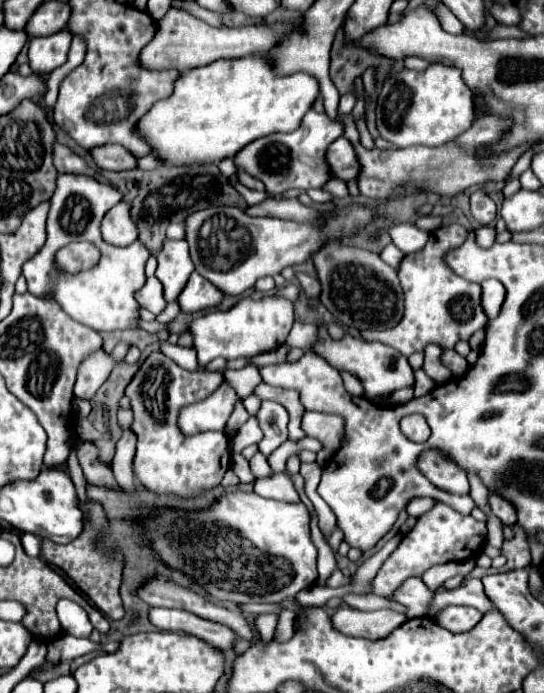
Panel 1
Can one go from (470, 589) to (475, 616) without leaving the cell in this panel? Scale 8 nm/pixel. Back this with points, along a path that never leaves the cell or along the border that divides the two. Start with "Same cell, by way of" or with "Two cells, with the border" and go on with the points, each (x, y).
Two cells, with the border (433, 618), (434, 613), (438, 609), (452, 605), (470, 606), (483, 613)

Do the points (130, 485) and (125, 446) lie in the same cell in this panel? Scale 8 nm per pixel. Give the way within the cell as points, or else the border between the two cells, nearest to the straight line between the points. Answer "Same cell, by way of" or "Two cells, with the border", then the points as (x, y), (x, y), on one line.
Same cell, by way of (124, 466)

